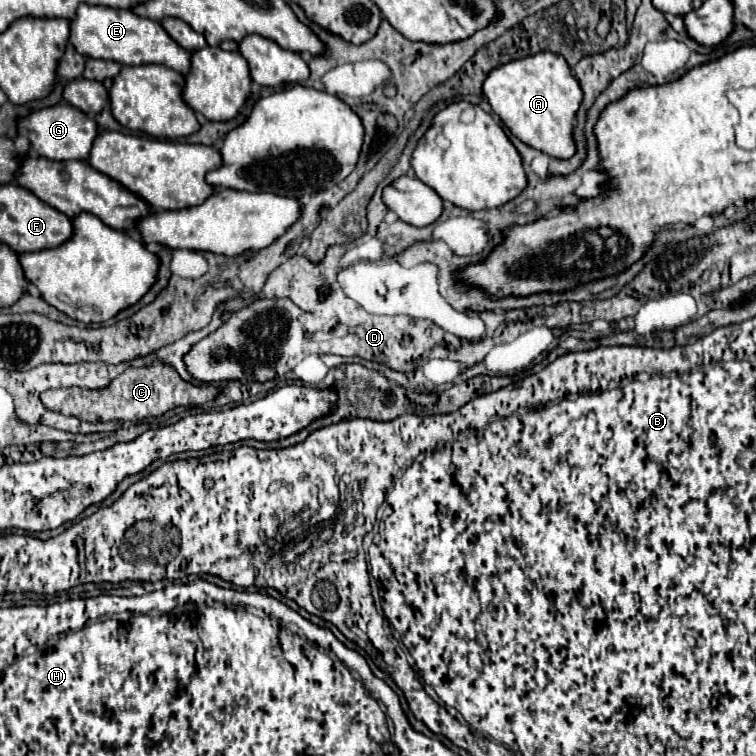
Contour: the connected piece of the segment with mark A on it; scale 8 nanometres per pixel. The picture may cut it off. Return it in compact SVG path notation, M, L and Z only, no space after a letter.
M537 52L497 66L483 82L483 96L489 100L497 118L521 142L553 158L573 156L575 144L571 132L583 92L579 92L579 82L571 76L571 68L563 56L553 52Z

